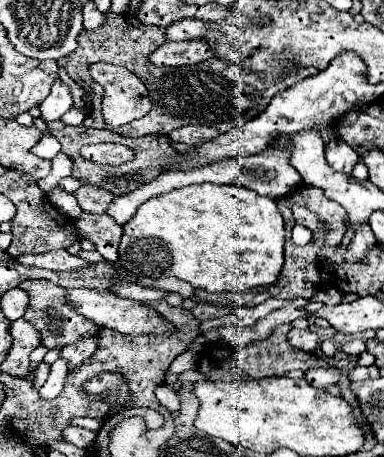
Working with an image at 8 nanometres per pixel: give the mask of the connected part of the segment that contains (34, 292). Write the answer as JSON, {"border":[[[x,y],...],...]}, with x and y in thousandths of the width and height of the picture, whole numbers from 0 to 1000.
{"border":[[[73,611],[73,615],[57,615],[47,628],[63,632],[78,650],[78,667],[63,685],[63,698],[73,698],[104,724],[109,755],[120,755],[125,764],[161,764],[167,755],[203,746],[208,733],[245,733],[260,724],[255,711],[245,711],[240,702],[224,702],[219,694],[203,694],[203,685],[161,667],[161,628],[120,611]]]}

